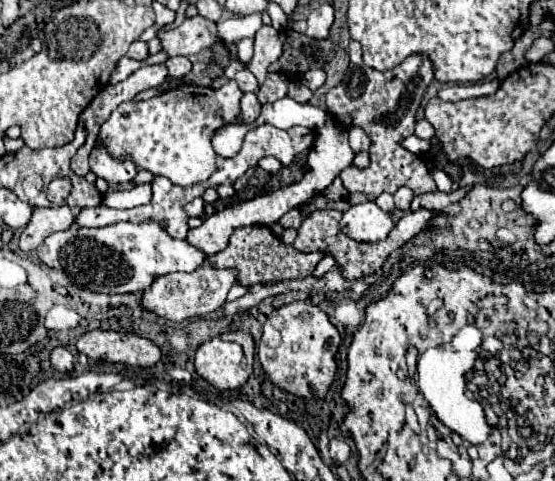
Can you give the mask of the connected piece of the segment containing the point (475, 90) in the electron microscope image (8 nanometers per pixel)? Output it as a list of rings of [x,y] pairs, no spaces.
[[[492,80],[492,82],[480,82],[480,84],[454,84],[454,86],[444,86],[440,90],[440,98],[442,100],[464,100],[464,98],[478,98],[494,94],[500,86],[500,80]]]

